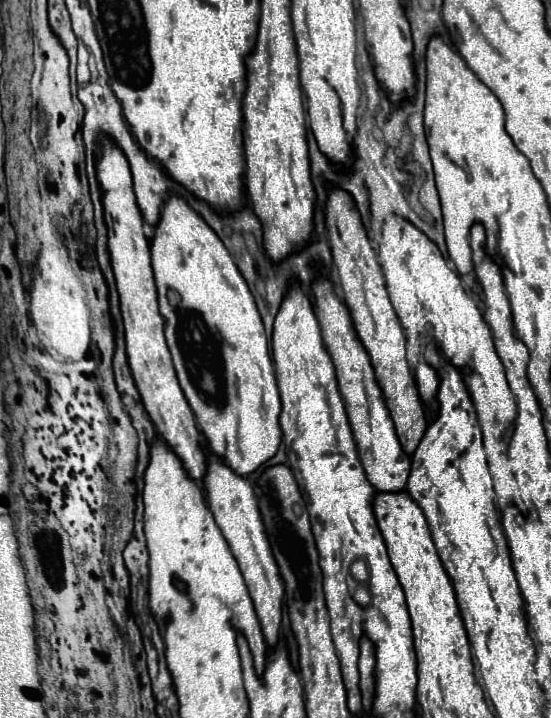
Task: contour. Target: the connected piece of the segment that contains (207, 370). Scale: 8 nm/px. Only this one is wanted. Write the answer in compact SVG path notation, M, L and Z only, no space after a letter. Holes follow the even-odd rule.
M173 194L165 202L161 220L155 226L155 238L151 242L151 264L159 292L159 310L165 318L167 346L173 356L179 384L195 414L197 426L207 442L209 452L215 454L221 462L227 462L235 474L247 476L277 454L283 438L279 426L281 398L275 380L275 368L269 356L265 328L249 286L217 234L187 206L183 198ZM169 290L175 290L181 296L181 302L175 308L169 304Z

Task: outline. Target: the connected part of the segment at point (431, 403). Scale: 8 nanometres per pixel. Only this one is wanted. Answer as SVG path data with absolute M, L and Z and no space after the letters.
M421 360L415 368L415 380L417 380L419 396L425 402L431 420L435 420L439 416L439 402L435 398L435 390L439 390L439 374L435 374L435 370L431 370L431 366L427 366L427 362Z

